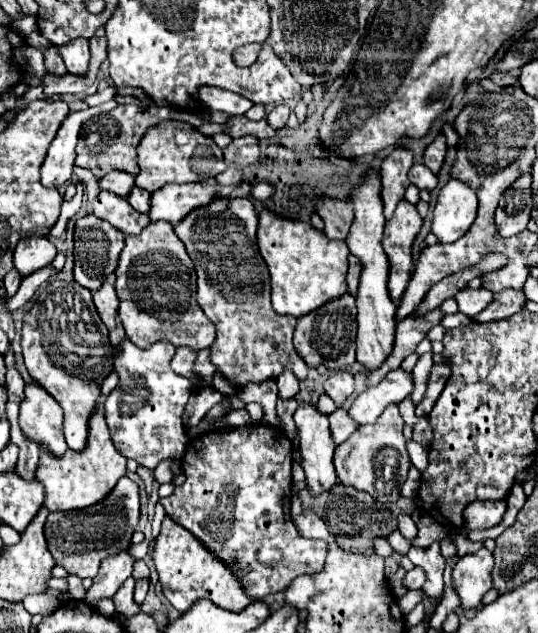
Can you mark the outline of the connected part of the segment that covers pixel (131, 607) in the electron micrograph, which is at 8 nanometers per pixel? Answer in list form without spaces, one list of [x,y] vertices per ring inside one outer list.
[[[129,577],[129,581],[125,581],[125,585],[121,585],[121,589],[113,595],[113,603],[119,615],[123,617],[133,617],[137,611],[141,611],[139,605],[135,605],[133,601],[133,589],[135,589],[135,579]]]

